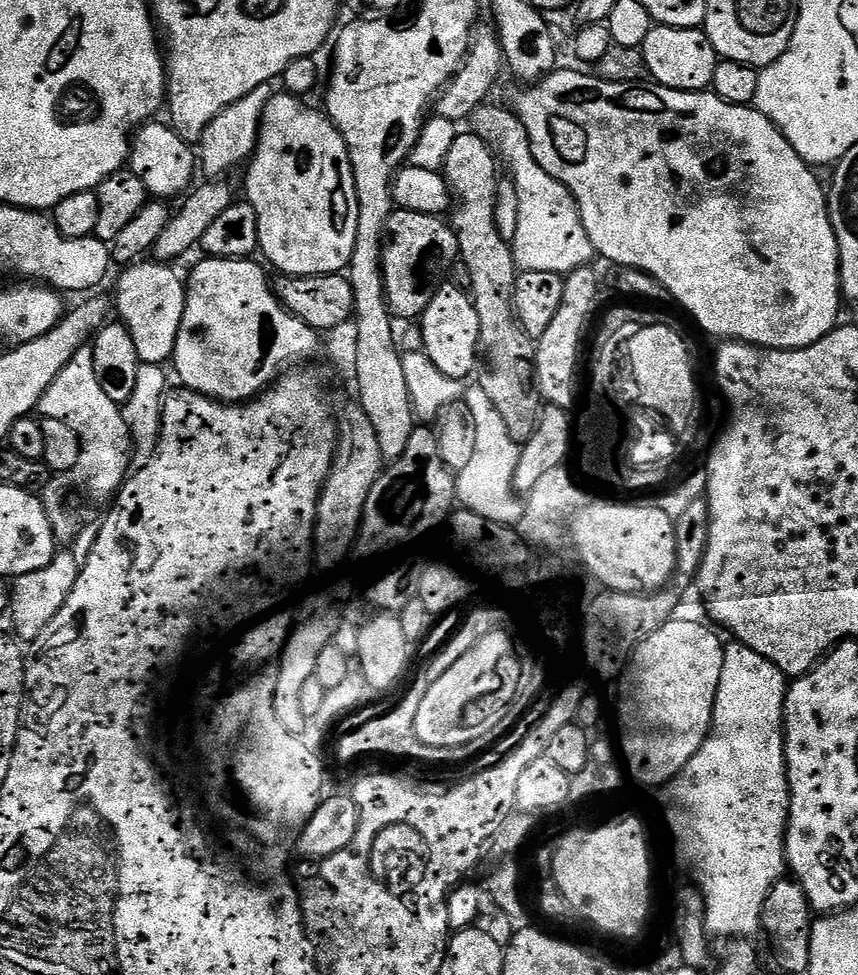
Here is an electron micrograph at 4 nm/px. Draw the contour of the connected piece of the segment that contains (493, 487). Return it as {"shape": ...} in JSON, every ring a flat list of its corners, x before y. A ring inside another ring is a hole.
{"shape":[[483,386,476,388,474,399,474,447,467,460,463,461,461,472,458,472,458,496,463,507,469,512,477,512,489,522,516,526,524,516,525,505,513,487,515,468,519,464,521,445,512,431,506,426,502,414,490,402]]}

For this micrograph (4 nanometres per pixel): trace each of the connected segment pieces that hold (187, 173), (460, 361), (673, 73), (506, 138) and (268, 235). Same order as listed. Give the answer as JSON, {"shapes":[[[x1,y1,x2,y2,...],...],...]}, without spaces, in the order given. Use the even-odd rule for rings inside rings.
{"shapes":[[[167,123,141,124,130,140,130,171,146,186,149,197,180,196,193,187,198,176,198,156,193,145,176,133]],[[445,282,437,288,434,298,430,298,430,306,426,306,424,315,418,324,420,333,424,335,423,351,427,353,434,366,452,379,463,381,478,368,478,349,480,348,480,327,478,326,478,310,473,304,471,295,451,282]],[[665,24,654,26,650,34,646,34,642,51,655,83,683,92,711,89,718,57,710,38,700,28,671,28]],[[485,102,472,113,470,128,494,146,503,163,504,160,508,163,508,172,512,175,510,182,518,190,518,230,510,242,517,269,520,272,552,272,560,268,567,274,591,265,594,259,592,243,586,234,586,226,582,226,580,208,570,190,538,166,538,158,534,158,534,150,530,148,530,134,526,134,526,126,522,126,515,111,492,103]],[[280,90,277,91,269,100,267,106,265,106,264,112,261,114,260,118,260,128,259,136,256,140,256,149,250,157,250,163,247,165,248,168,248,196,246,196,247,203,254,206,254,214,258,214,258,242,260,247,258,249,259,255,264,255,263,259,267,261,269,265,273,264,277,268,277,273,283,274,285,276,335,276,337,274,343,273,349,262,352,260,352,255,354,254,354,242,356,241,356,235,358,234,358,198,356,197,356,183,354,182,354,170,352,169,352,163,350,162,350,154,348,153,348,147,346,142,342,138,342,134,336,129,336,125,328,119,327,115,323,111,320,112,316,108,307,108,305,101,299,96,290,96,287,92]]]}

